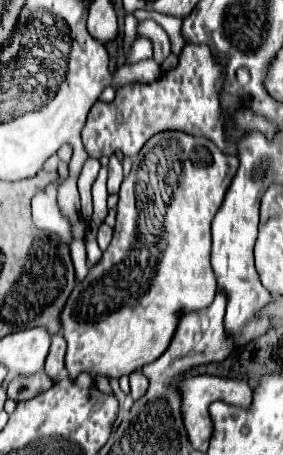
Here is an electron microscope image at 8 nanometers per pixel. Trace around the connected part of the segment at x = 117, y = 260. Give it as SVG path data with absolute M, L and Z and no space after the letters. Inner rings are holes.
M167 131L167 133L157 133L155 137L151 137L151 141L147 141L147 145L139 151L139 155L133 159L133 167L131 167L131 173L129 177L121 183L121 189L119 189L119 195L123 199L119 199L117 203L117 225L115 225L115 233L113 233L113 241L109 245L109 249L103 253L103 259L93 267L89 269L89 275L85 277L85 281L77 283L71 297L67 299L67 305L63 309L63 337L67 341L67 357L65 357L65 367L69 371L69 377L75 377L77 373L81 371L87 371L91 375L105 375L105 377L115 377L119 379L121 375L129 375L133 373L135 369L141 369L143 365L159 359L167 347L171 345L171 339L177 331L177 325L179 325L179 319L185 315L185 313L193 313L193 311L199 311L199 309L205 309L211 305L213 297L215 297L215 275L211 273L211 263L209 263L209 251L211 251L211 221L215 217L215 213L219 211L223 199L225 199L225 193L227 193L227 187L231 185L233 177L235 177L235 171L239 167L239 159L237 157L231 157L231 155L225 155L211 143L207 141L205 137L191 137L187 133L175 133L175 131ZM155 247L161 247L163 251L159 253L159 259L157 263L153 263L153 249Z

